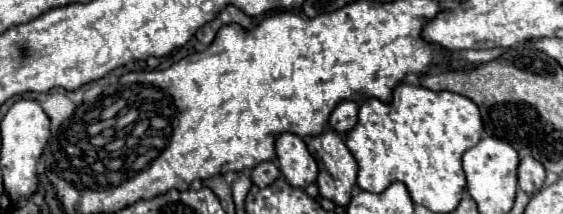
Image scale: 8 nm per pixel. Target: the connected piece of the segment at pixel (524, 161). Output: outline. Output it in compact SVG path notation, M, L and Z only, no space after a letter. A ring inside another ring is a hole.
M525 155L525 157L521 157L519 167L517 167L517 179L519 179L519 187L527 195L533 195L545 183L545 167L531 155Z

